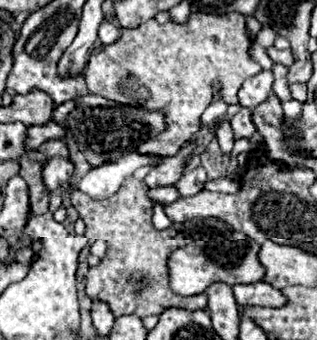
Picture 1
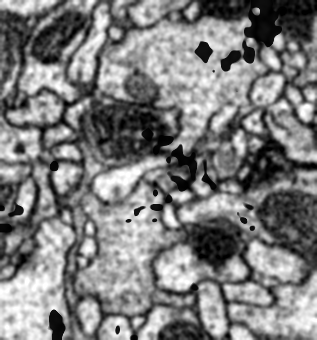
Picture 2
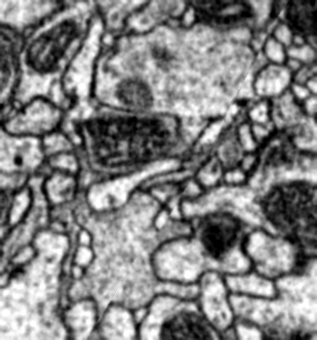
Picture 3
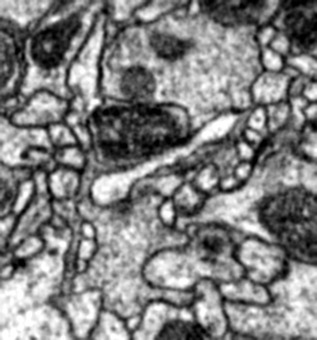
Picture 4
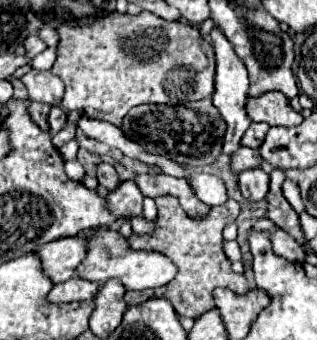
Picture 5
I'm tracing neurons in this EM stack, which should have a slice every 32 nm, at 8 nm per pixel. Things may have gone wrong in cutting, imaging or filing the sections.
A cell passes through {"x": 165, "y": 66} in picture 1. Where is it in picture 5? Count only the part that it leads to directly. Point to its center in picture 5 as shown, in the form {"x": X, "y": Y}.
{"x": 124, "y": 60}

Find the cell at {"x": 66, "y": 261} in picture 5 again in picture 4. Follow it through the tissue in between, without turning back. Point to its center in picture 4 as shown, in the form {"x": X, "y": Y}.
{"x": 263, "y": 263}

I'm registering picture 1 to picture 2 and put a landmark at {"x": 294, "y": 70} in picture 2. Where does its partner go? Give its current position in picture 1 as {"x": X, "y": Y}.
{"x": 283, "y": 69}

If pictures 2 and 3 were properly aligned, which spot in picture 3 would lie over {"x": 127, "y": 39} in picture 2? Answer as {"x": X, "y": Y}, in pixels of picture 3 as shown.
{"x": 123, "y": 47}

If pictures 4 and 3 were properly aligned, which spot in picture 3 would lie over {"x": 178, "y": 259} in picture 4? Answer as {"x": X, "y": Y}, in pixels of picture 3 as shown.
{"x": 182, "y": 251}

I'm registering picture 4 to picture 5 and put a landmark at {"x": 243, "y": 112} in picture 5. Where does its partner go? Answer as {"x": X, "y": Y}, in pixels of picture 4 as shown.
{"x": 73, "y": 112}

